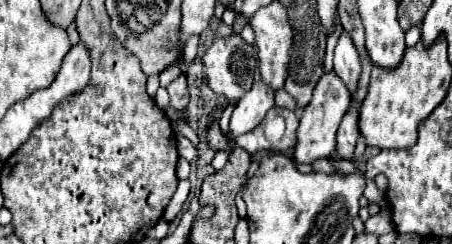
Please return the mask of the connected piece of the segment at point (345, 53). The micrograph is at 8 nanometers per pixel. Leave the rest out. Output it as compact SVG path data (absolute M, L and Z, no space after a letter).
M342 33L334 51L334 71L346 83L350 93L356 89L356 81L360 77L360 55L350 37L350 33Z

